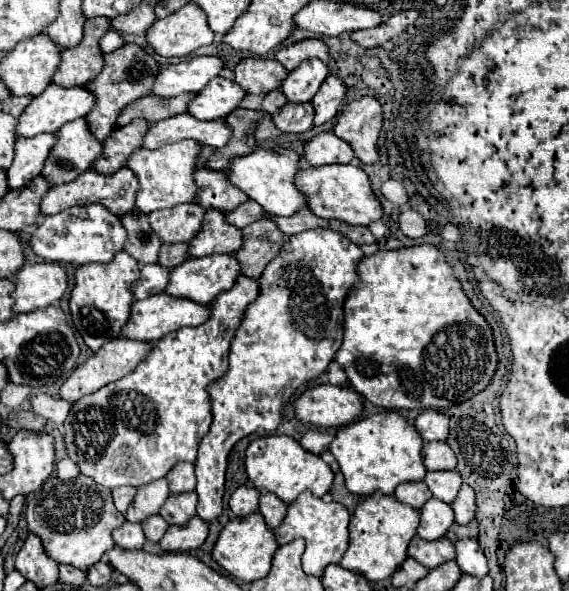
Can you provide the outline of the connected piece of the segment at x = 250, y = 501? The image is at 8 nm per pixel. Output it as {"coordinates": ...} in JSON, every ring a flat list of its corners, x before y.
{"coordinates":[[240,486,230,496,230,502,228,504,230,504,230,510,236,516,248,516,248,514,256,512,258,498,260,498,260,492,254,486]]}

